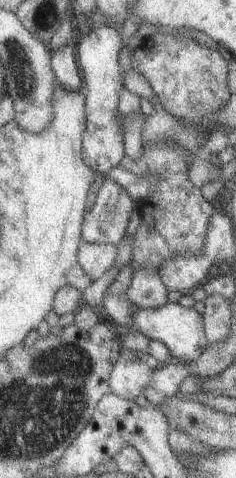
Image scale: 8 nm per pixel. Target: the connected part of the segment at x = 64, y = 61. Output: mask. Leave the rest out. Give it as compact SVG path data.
M66 44L58 48L56 52L51 51L50 67L58 84L67 89L82 89L83 79L80 78L78 70L77 48L72 44Z

